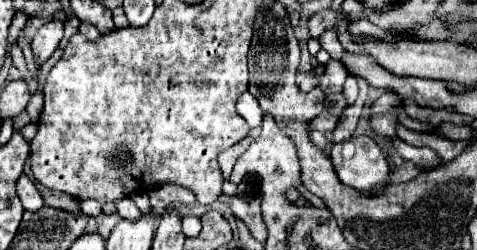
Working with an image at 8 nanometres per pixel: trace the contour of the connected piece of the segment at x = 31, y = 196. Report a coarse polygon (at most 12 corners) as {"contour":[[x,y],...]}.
{"contour":[[26,175],[18,179],[18,197],[26,211],[44,205],[36,185]]}

